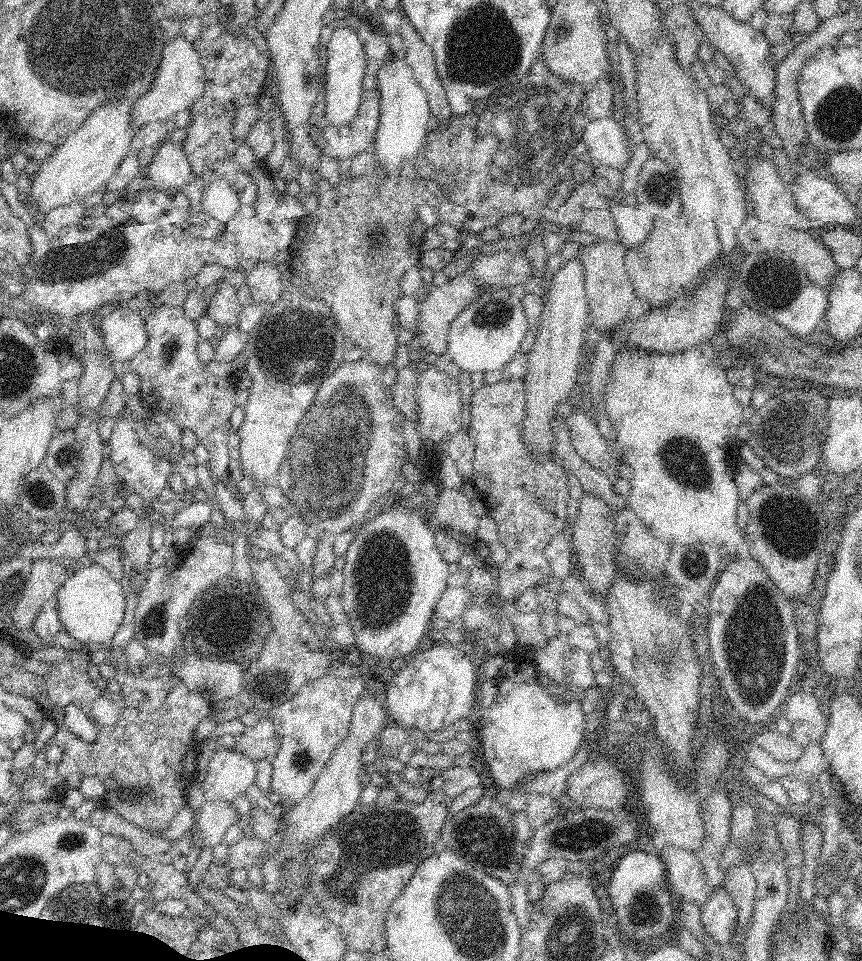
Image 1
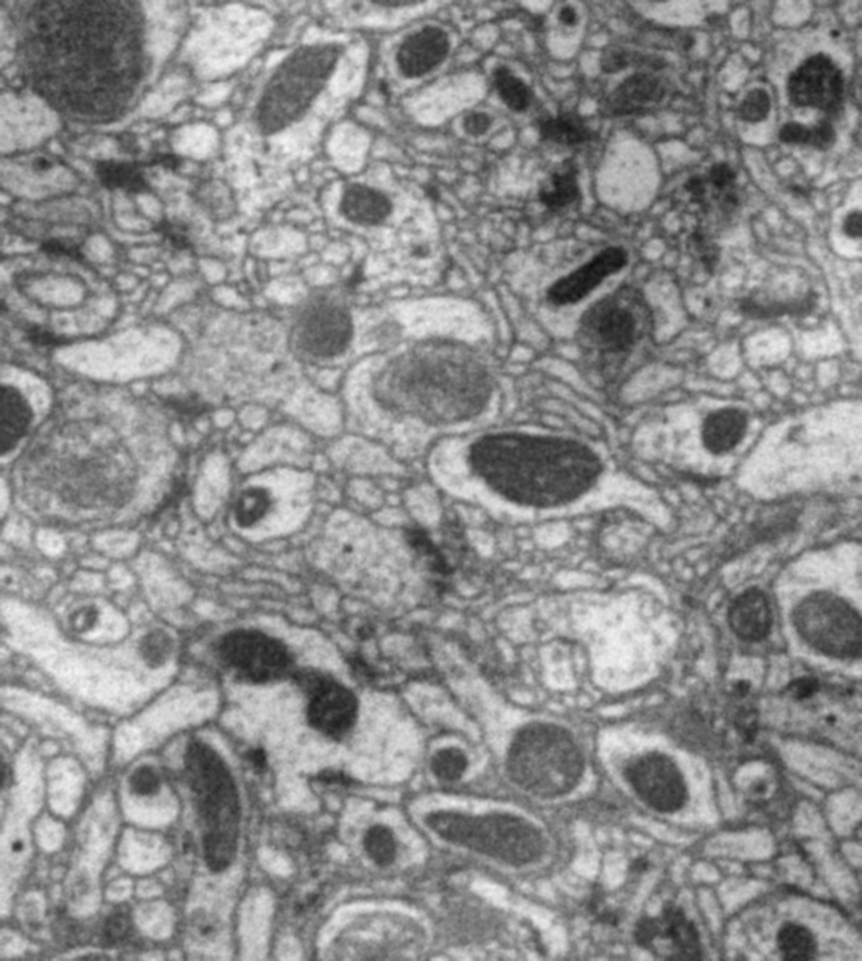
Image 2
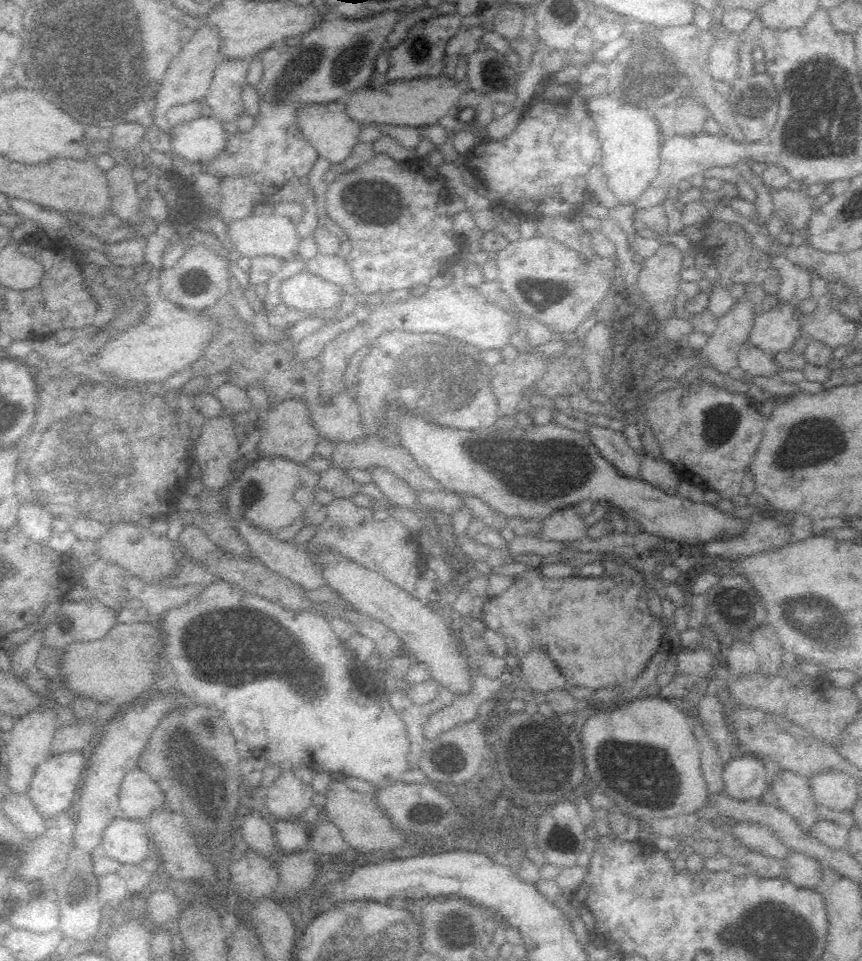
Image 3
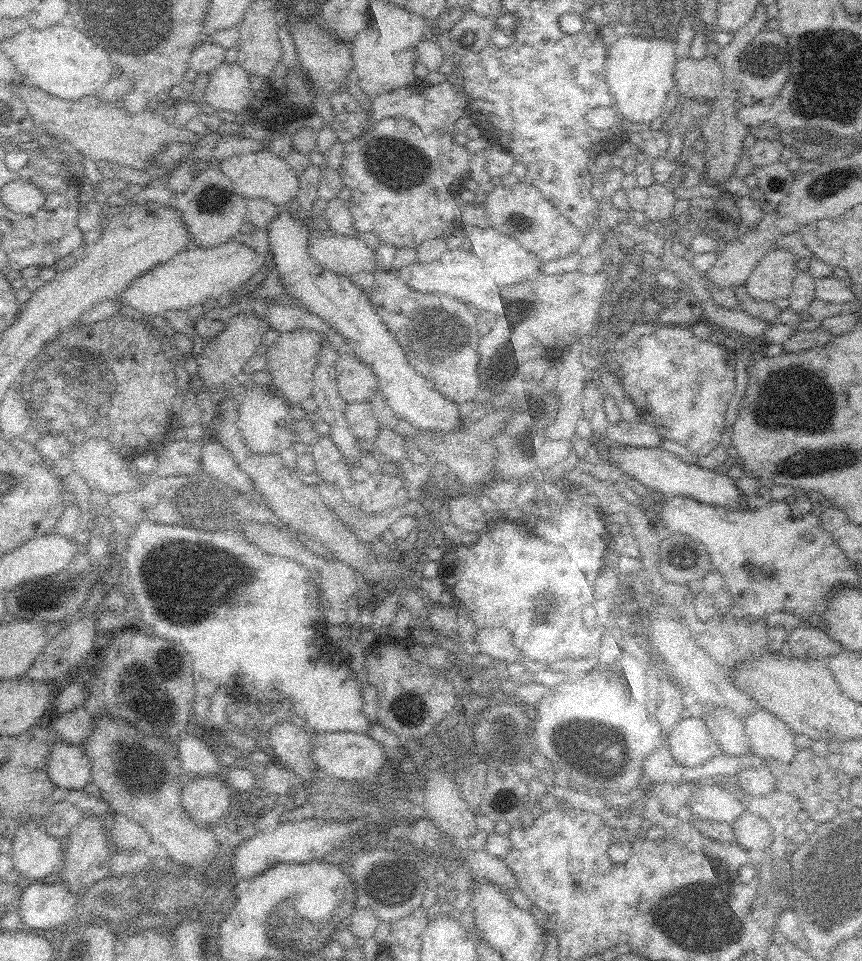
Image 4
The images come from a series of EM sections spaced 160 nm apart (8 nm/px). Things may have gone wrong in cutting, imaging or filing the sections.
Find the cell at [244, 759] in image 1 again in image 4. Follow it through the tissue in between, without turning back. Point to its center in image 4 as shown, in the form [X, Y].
[773, 278]

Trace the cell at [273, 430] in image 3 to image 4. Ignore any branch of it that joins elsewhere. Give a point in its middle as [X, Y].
[292, 360]

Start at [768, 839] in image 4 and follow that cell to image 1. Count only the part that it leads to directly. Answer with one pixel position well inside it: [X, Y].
[719, 914]

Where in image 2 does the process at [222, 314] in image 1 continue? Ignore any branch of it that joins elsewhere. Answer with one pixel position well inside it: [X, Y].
[287, 242]

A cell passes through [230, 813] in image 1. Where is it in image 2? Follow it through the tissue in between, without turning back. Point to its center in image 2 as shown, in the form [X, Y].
[828, 340]

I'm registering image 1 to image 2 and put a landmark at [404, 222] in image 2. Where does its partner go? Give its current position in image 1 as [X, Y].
[172, 396]

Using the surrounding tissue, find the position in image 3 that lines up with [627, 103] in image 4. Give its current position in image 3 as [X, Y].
[622, 153]

